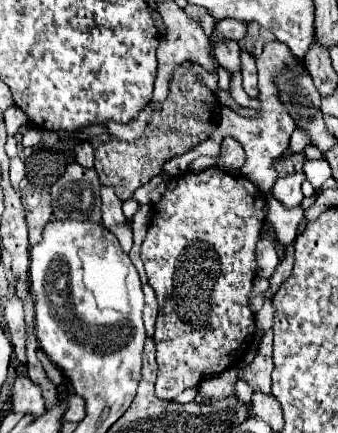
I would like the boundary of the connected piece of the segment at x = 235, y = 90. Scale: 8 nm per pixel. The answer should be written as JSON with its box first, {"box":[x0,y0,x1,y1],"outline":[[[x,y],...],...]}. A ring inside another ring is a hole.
{"box":[229,74,259,110],"outline":[[[237,74],[237,76],[231,76],[231,84],[229,84],[229,94],[231,94],[231,98],[239,104],[239,106],[247,106],[247,108],[255,108],[257,110],[257,104],[259,104],[259,100],[255,98],[255,100],[251,100],[247,94],[245,94],[245,90],[243,90],[243,86],[241,86],[241,74]]]}

